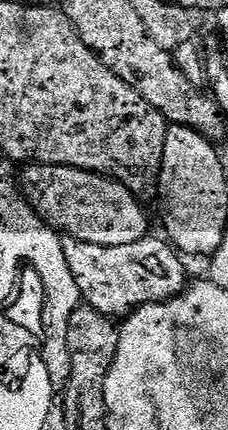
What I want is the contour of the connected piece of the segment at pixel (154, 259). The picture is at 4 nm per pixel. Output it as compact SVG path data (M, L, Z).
M148 235L142 237L137 243L125 243L121 247L86 243L72 244L72 249L71 247L69 249L69 255L71 251L69 264L78 280L87 284L87 293L91 296L90 306L107 315L114 315L113 313L127 315L143 305L167 301L188 288L189 280L187 281L187 269L183 266L184 258L164 238L163 241L159 237Z

